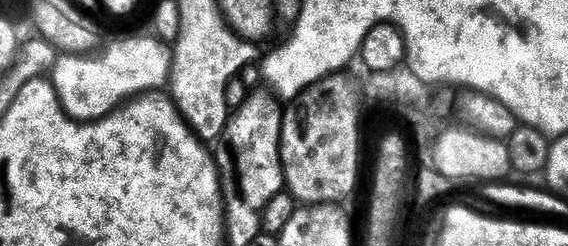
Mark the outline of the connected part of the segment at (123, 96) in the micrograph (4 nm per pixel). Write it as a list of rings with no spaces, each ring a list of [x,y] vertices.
[[[130,36],[104,46],[90,53],[59,55],[50,69],[50,81],[57,101],[73,121],[104,118],[128,99],[167,85],[172,55],[155,37]]]

